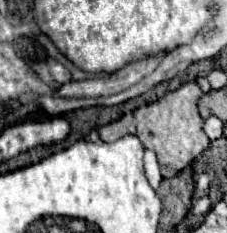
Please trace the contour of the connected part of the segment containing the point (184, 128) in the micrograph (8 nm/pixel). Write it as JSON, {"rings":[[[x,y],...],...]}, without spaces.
{"rings":[[[189,81],[177,91],[163,95],[159,101],[133,111],[133,135],[137,135],[147,149],[157,153],[163,177],[175,177],[209,147],[209,137],[203,131],[203,119],[197,111],[197,101],[201,95],[203,91],[197,83]]]}

